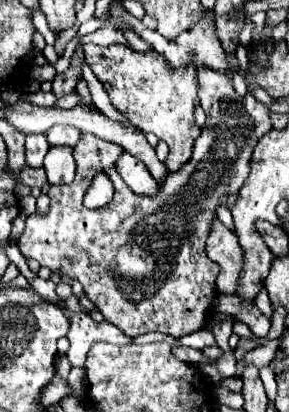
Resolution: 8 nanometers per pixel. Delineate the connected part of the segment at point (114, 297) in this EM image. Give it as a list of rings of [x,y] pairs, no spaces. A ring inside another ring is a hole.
[[[201,68],[197,70],[197,76],[201,108],[207,114],[207,124],[201,136],[195,140],[191,160],[179,172],[169,172],[155,198],[131,192],[119,176],[115,164],[123,152],[121,146],[105,142],[91,134],[83,134],[79,144],[73,148],[73,156],[77,162],[73,184],[49,188],[49,212],[43,216],[31,214],[25,222],[21,238],[17,240],[17,248],[25,258],[35,258],[51,272],[59,272],[73,280],[79,280],[85,288],[87,298],[97,304],[105,320],[115,324],[131,338],[145,332],[163,332],[167,336],[181,338],[185,334],[201,330],[217,298],[215,278],[219,274],[219,264],[211,262],[205,254],[209,224],[215,218],[215,208],[227,204],[227,194],[239,192],[241,184],[249,176],[249,156],[253,154],[257,140],[273,128],[269,108],[251,94],[241,98],[233,90],[233,84],[225,72]],[[99,172],[109,174],[115,184],[115,196],[109,206],[89,210],[83,206],[83,194],[87,192],[93,176]]]

